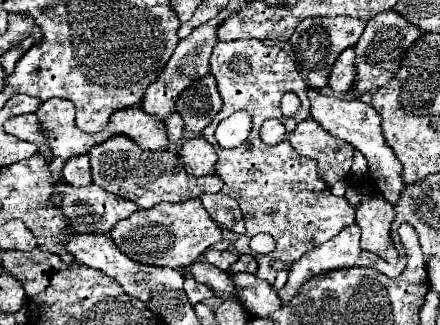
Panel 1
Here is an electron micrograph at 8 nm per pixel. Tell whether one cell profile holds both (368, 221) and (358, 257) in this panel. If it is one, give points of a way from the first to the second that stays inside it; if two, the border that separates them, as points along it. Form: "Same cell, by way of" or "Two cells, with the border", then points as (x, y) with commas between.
Two cells, with the border (355, 223), (361, 228), (360, 246), (364, 250), (373, 252), (375, 255), (386, 260), (386, 262), (392, 264), (397, 264), (398, 262)

